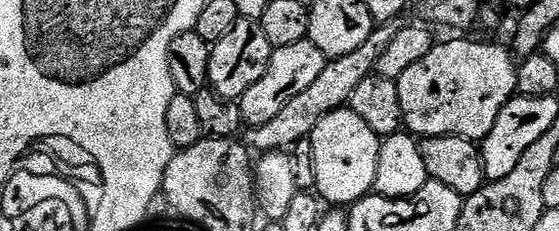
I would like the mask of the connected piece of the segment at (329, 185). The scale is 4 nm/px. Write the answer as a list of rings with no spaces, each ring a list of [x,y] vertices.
[[[350,107],[339,108],[333,114],[325,114],[325,118],[317,122],[310,140],[311,161],[315,167],[314,191],[328,205],[356,204],[374,189],[381,137],[369,130],[369,125],[362,118],[357,118],[357,114],[353,114]]]

